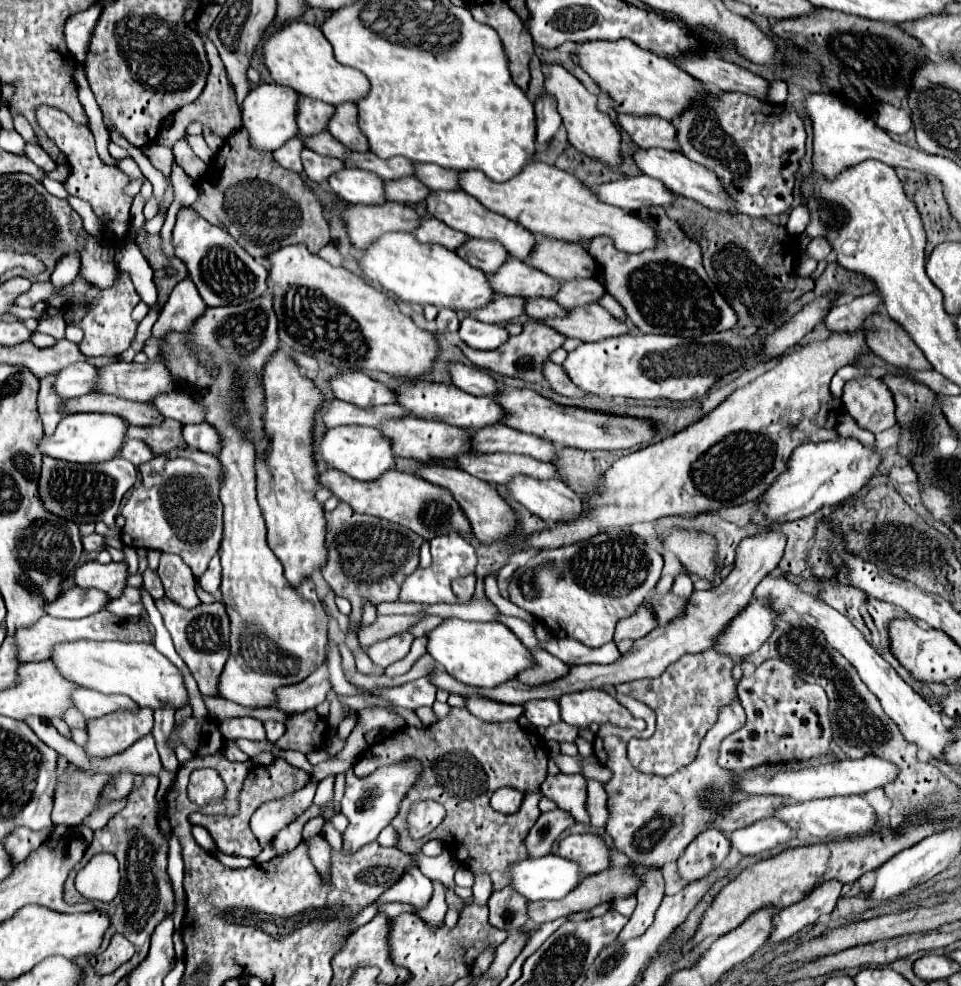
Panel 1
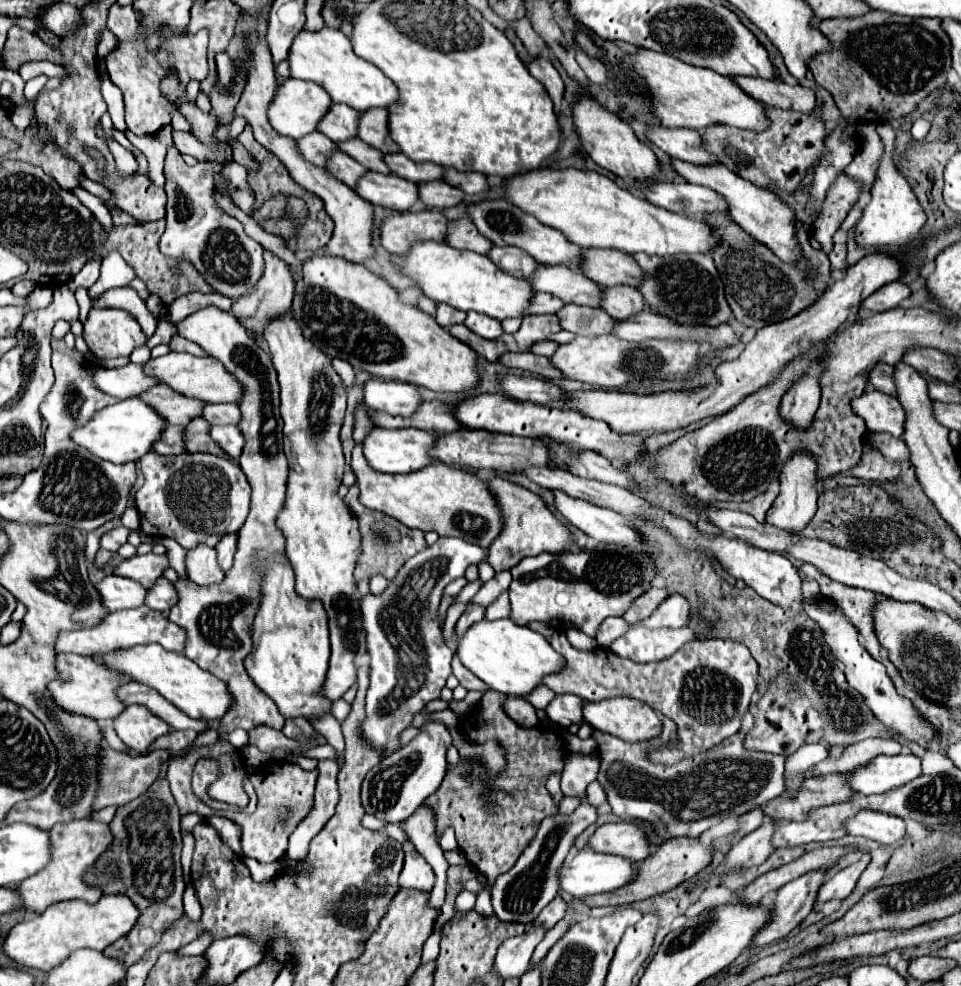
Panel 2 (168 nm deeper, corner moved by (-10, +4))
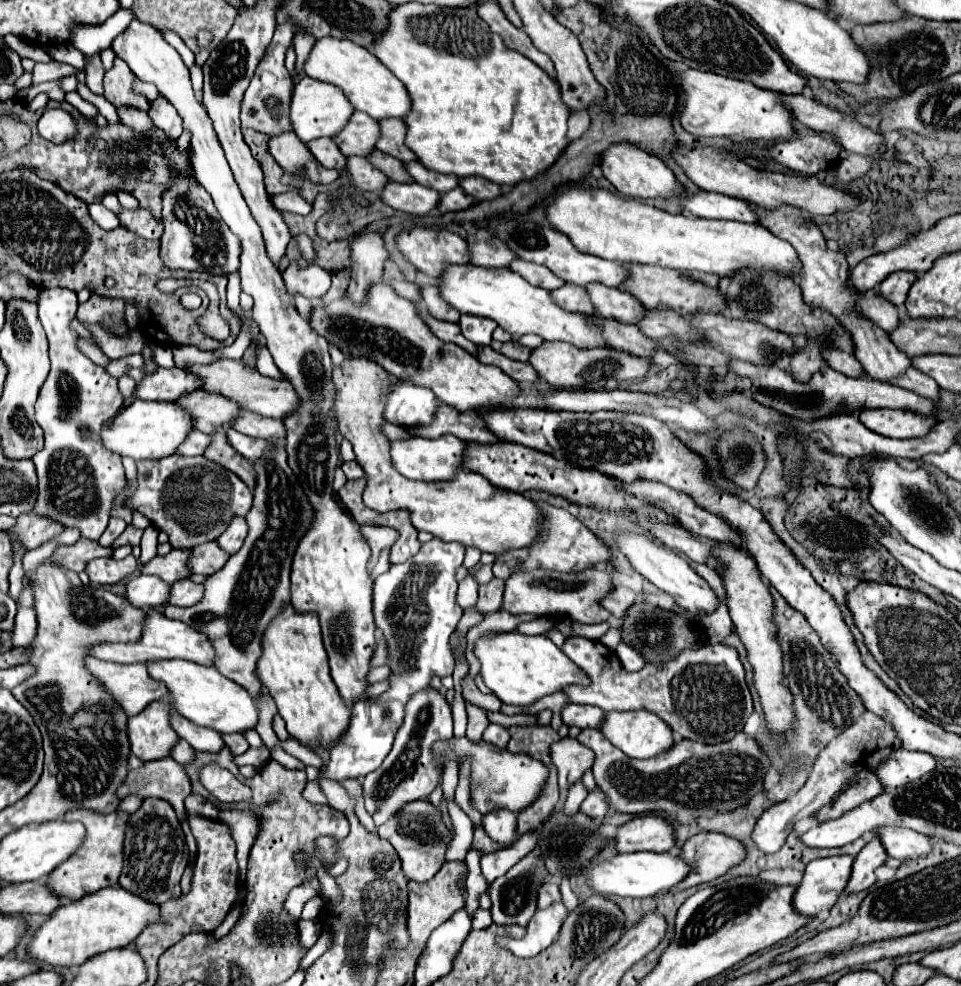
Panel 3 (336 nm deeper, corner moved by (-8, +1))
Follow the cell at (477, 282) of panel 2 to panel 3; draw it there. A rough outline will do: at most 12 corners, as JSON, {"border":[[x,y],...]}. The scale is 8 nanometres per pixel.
{"border":[[444,265],[438,289],[460,313],[608,347],[584,313],[508,269]]}

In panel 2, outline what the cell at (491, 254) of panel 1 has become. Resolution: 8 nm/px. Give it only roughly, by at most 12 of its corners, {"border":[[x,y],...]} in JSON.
{"border":[[494,246],[490,258],[510,276],[530,278],[540,266],[516,246]]}

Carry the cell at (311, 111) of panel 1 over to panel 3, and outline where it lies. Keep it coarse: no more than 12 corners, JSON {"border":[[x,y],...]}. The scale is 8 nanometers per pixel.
{"border":[[354,111],[334,137],[346,157],[366,157],[380,135],[378,121]]}

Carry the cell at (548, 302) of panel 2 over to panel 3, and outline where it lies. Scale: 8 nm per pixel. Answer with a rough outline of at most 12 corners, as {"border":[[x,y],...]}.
{"border":[[578,285],[550,291],[558,307],[594,313],[594,307]]}

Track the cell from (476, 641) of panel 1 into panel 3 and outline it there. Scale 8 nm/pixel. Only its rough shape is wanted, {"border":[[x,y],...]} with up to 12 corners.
{"border":[[546,635],[474,645],[486,687],[532,705],[590,679]]}

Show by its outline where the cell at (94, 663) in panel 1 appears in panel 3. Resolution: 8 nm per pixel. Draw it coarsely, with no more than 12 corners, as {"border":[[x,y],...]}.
{"border":[[148,661],[172,707],[220,733],[256,727],[246,689],[216,667]]}

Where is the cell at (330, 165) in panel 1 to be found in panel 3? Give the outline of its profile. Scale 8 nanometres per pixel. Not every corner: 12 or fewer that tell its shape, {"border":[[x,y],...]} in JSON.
{"border":[[348,157],[346,171],[358,191],[380,191],[388,177],[366,157]]}

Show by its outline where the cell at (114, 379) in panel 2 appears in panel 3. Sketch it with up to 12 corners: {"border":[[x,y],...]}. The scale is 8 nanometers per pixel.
{"border":[[158,367],[136,383],[132,397],[176,401],[200,387],[184,369]]}

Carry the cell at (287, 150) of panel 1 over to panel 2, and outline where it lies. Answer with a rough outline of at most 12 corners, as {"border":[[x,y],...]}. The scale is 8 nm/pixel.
{"border":[[322,132],[298,140],[308,162],[324,168],[338,144]]}

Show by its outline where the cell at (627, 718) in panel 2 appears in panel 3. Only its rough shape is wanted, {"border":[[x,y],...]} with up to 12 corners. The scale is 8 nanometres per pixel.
{"border":[[604,713],[600,731],[634,759],[672,747],[672,729],[654,713]]}

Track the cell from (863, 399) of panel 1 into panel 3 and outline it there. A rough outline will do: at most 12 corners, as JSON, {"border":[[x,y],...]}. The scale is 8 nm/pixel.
{"border":[[864,409],[860,421],[896,439],[922,437],[936,419],[900,409]]}

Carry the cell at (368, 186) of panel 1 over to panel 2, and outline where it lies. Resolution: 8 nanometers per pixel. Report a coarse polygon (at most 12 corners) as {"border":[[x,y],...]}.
{"border":[[366,172],[356,192],[378,206],[406,212],[418,184]]}

